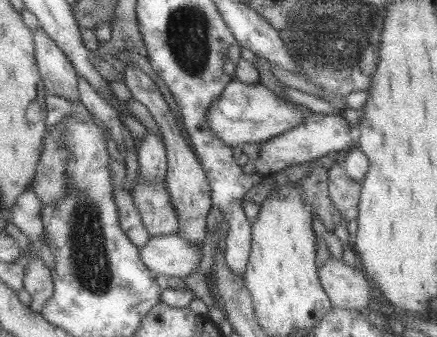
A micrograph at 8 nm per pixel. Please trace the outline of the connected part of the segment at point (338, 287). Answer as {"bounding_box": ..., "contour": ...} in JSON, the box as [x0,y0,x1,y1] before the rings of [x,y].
{"bounding_box":[318,257,372,311],"contour":[[[329,257],[318,268],[318,279],[332,306],[358,311],[359,309],[369,307],[372,283],[358,265],[348,266],[341,258],[334,259]]]}

